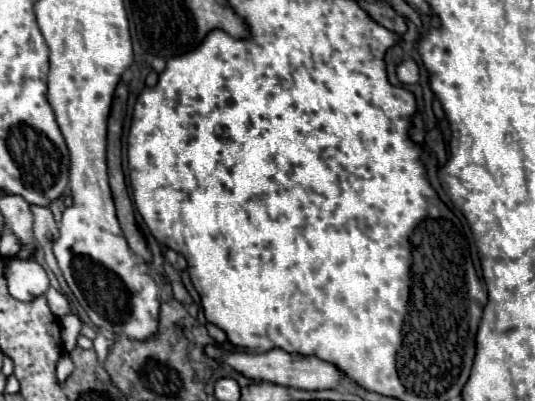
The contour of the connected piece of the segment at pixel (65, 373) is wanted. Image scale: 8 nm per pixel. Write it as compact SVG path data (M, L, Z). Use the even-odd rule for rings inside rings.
M64 352L62 358L58 360L58 368L56 368L56 376L58 376L58 380L60 380L60 382L66 380L66 378L72 374L72 370L74 370L74 364L72 364L70 356Z

